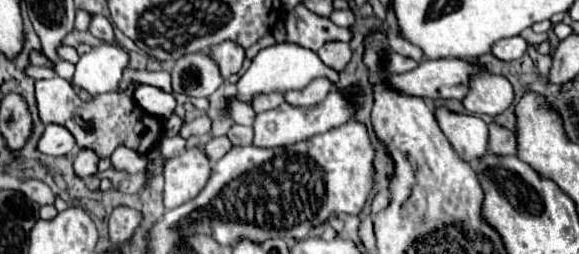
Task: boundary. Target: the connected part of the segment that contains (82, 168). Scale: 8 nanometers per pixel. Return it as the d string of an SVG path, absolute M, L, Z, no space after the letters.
M81 149L79 155L77 155L75 161L73 161L75 175L77 175L79 179L87 179L87 177L97 175L97 161L99 161L99 157L97 157L93 151Z

